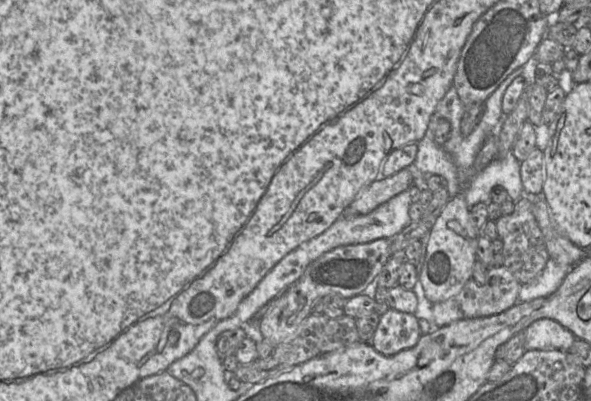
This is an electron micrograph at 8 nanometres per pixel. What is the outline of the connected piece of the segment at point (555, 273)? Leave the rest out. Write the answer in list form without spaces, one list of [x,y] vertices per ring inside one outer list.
[[[549,258],[541,273],[532,281],[523,284],[518,293],[519,302],[528,302],[553,294],[562,284],[573,266],[562,266]]]

